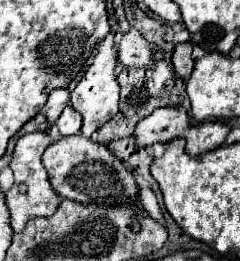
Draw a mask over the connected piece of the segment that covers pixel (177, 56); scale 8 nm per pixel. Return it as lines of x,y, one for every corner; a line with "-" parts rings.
180,43
174,49
172,55
172,65
178,77
182,77
184,81
190,77
192,69
194,69
194,59
192,59
192,45
190,43

